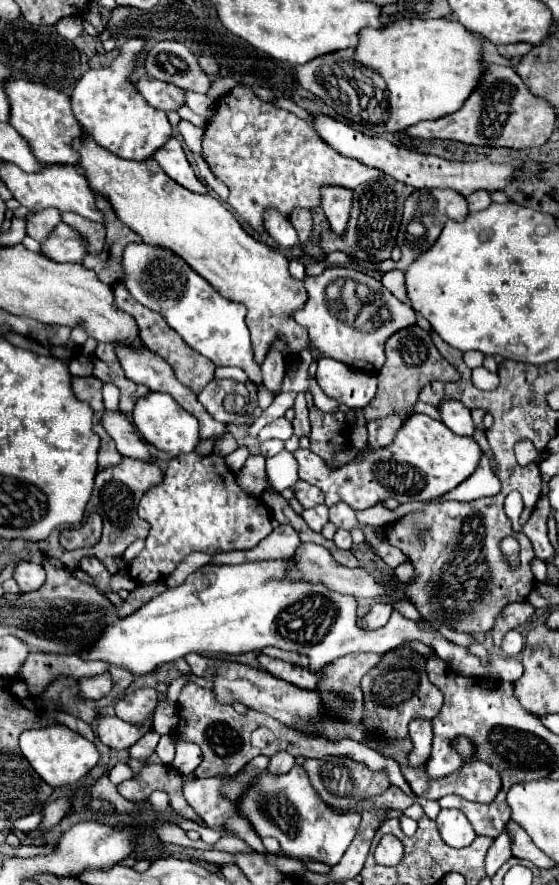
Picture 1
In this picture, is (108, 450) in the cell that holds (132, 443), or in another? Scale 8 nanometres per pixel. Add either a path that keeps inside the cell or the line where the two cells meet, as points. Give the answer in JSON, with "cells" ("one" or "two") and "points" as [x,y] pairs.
{"cells":"two","points":[[101,423],[106,432],[112,437],[112,440],[114,440],[116,450],[123,457]]}

